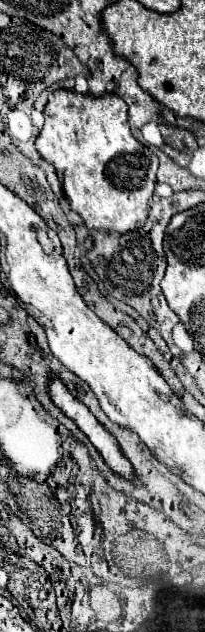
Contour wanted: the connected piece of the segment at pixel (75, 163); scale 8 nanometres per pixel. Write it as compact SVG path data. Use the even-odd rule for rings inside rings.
M55 90L49 96L49 102L43 110L45 124L37 136L39 154L57 168L59 178L63 178L63 190L69 198L71 208L83 216L85 224L93 230L105 232L131 232L145 224L149 214L149 200L155 188L155 172L157 172L157 156L133 138L129 120L127 120L127 104L115 94L79 94L75 90Z

